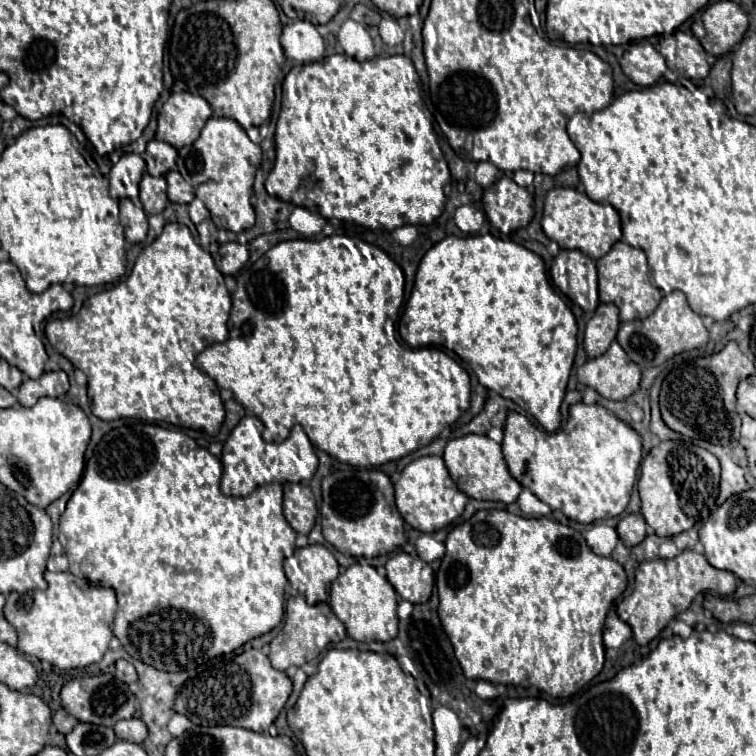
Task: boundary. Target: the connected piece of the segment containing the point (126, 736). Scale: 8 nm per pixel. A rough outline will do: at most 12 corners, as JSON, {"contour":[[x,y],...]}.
{"contour":[[138,717],[114,725],[118,739],[142,743],[148,737]]}

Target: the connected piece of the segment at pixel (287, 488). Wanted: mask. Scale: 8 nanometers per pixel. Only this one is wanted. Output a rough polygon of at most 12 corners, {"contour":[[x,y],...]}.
{"contour":[[284,483],[284,517],[308,535],[318,507],[304,483]]}

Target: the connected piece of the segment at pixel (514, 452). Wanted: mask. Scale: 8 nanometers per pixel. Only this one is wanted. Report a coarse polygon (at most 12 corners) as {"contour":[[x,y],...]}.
{"contour":[[576,403],[548,433],[510,411],[512,477],[578,523],[620,515],[642,437]]}

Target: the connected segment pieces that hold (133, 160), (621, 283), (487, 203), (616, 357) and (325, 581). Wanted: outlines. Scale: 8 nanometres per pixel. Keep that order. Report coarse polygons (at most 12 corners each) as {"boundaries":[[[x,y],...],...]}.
{"boundaries":[[[126,153],[110,169],[110,195],[138,201],[146,163]],[[618,241],[596,261],[599,299],[644,319],[662,293],[646,253]],[[510,177],[484,189],[488,223],[504,235],[532,221],[532,195]],[[614,341],[578,367],[578,381],[626,401],[640,369]],[[324,545],[296,549],[286,577],[310,605],[325,602],[340,566]]]}

